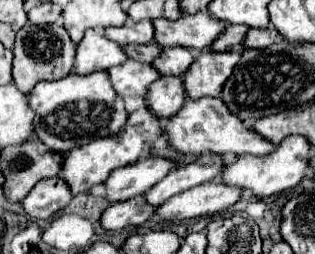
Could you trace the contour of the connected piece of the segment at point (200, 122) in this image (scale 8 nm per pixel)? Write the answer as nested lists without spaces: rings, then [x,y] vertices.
[[[200,97],[200,99],[186,99],[182,109],[170,117],[164,127],[164,135],[168,137],[168,147],[182,155],[202,155],[202,153],[216,153],[216,155],[266,155],[276,145],[258,137],[250,127],[246,127],[236,115],[232,115],[226,105],[218,97]]]

